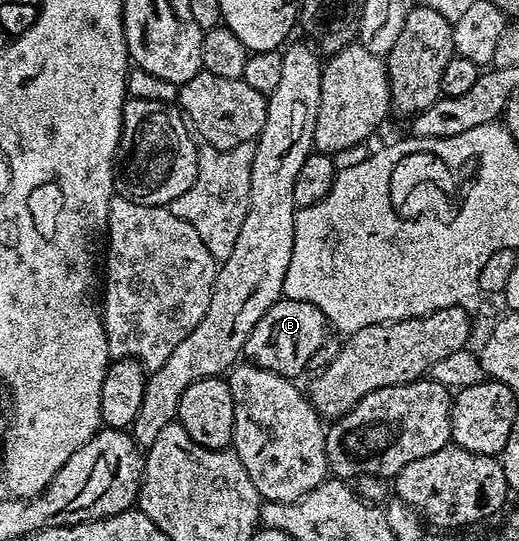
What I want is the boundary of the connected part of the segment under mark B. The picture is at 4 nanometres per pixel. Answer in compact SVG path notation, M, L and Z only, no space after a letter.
M280 299L257 321L257 327L249 331L242 356L261 369L268 369L282 377L299 379L303 368L310 366L314 353L328 340L327 329L327 318L317 307L313 307L313 303Z

